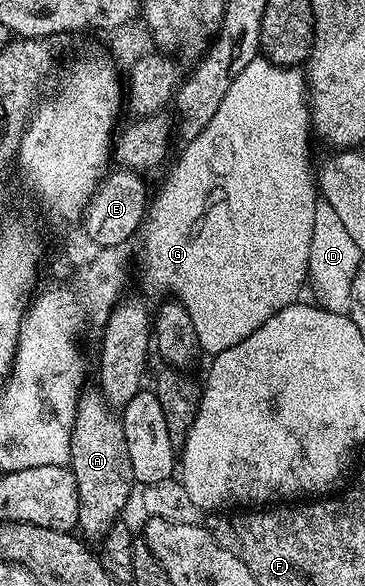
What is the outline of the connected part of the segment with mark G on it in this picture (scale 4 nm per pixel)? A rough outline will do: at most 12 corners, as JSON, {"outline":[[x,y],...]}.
{"outline":[[257,57],[141,226],[208,356],[308,282],[305,75]]}

